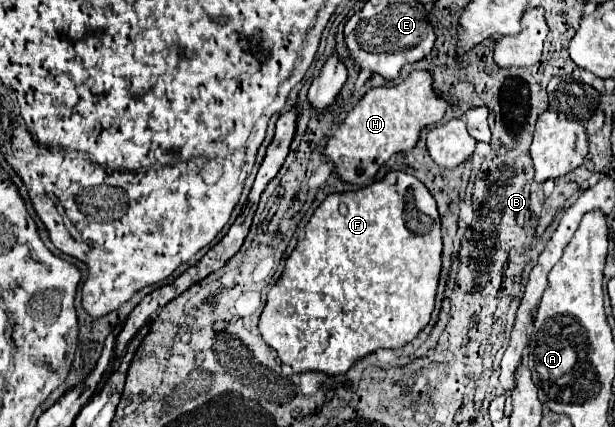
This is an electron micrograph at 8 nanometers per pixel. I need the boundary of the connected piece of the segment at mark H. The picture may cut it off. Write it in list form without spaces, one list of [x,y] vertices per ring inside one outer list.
[[[422,70],[412,72],[396,86],[372,88],[328,138],[326,148],[322,150],[324,160],[334,166],[334,172],[342,182],[366,186],[368,180],[374,178],[374,162],[382,166],[392,154],[412,150],[418,142],[420,130],[440,122],[446,108],[448,102],[434,94],[430,74]]]

